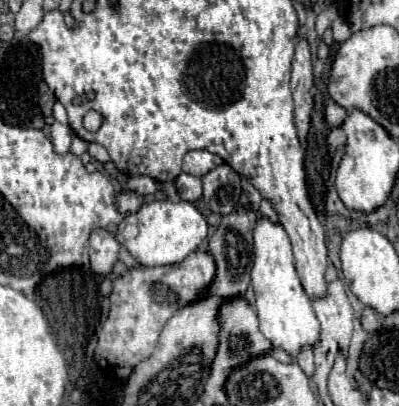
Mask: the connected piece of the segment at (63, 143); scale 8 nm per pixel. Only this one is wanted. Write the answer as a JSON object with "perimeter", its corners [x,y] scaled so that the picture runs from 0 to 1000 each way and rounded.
{"perimeter":[[[138,298],[138,303],[128,308],[128,352],[133,352],[138,377],[153,377],[153,382],[173,377],[178,342],[183,342],[178,313],[163,313],[163,308],[153,308],[148,298]]]}

